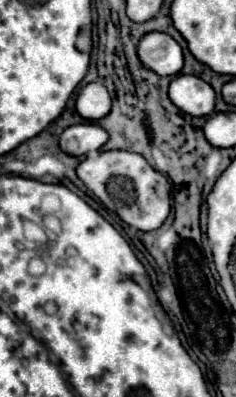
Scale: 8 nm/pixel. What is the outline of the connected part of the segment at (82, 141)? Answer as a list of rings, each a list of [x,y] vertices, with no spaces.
[[[76,124],[62,132],[60,148],[70,156],[84,156],[90,150],[98,150],[108,140],[104,128],[96,124]]]

